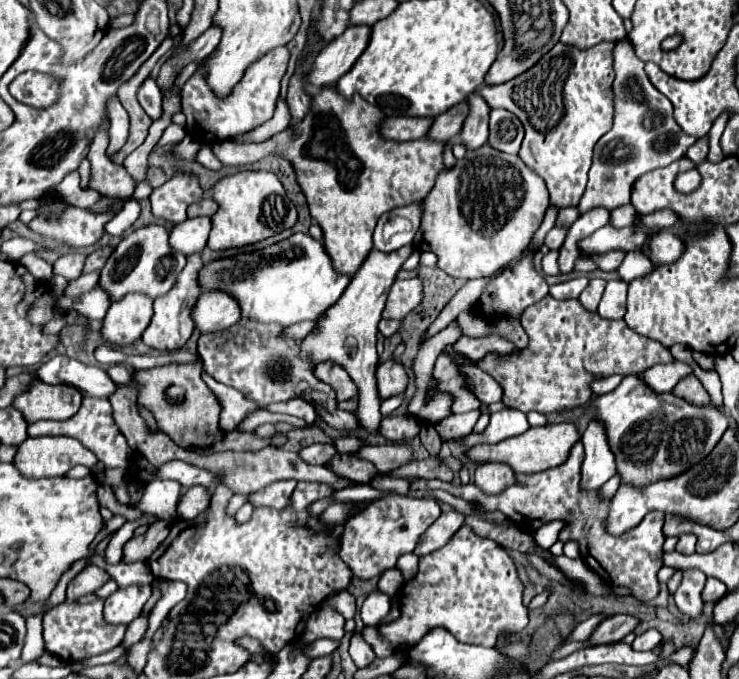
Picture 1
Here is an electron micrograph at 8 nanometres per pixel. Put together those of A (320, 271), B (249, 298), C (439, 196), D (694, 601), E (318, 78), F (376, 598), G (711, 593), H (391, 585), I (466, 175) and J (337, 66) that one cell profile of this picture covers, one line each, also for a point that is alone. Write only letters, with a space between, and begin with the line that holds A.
A B
C I
D
E J
F
G
H

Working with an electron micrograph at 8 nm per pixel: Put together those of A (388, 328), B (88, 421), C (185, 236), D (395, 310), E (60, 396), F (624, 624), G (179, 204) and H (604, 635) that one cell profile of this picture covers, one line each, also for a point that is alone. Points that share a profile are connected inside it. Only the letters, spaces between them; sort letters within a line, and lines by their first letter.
A
B
C
D
E
F H
G

